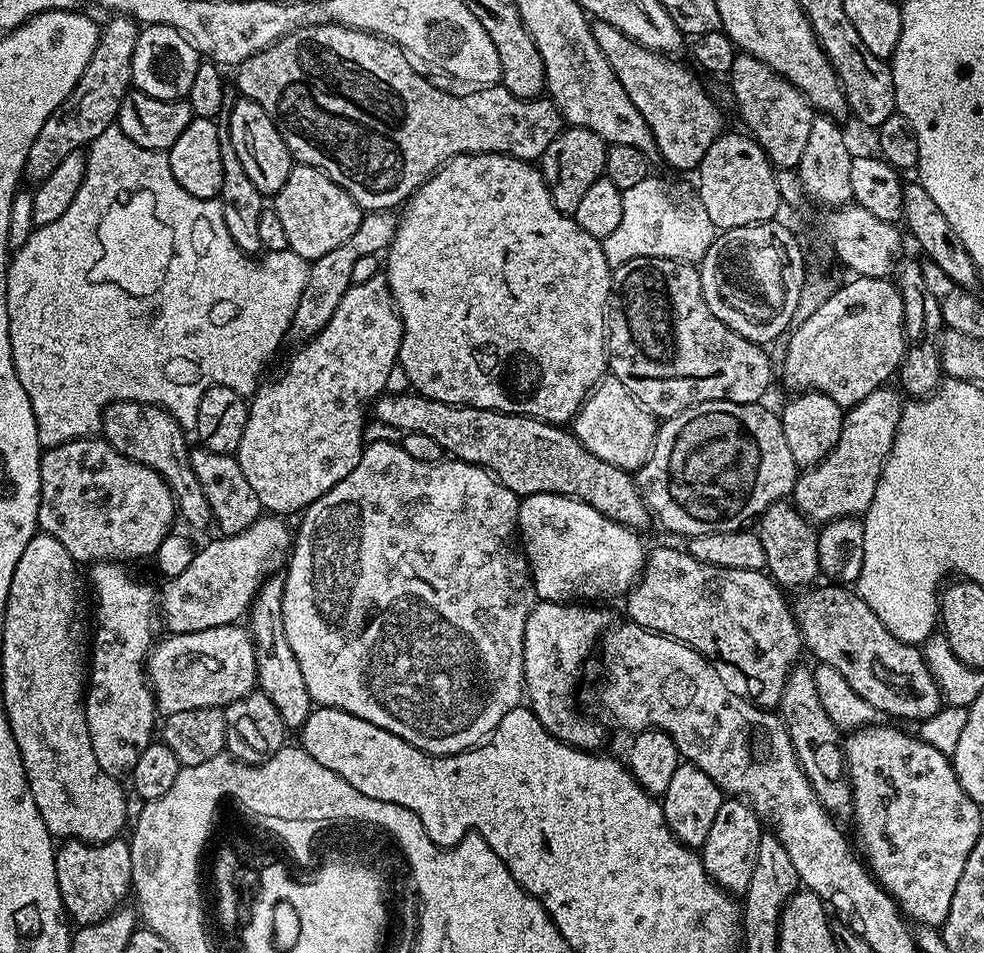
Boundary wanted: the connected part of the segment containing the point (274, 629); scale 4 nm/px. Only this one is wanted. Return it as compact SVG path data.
M268 577L252 600L246 618L246 626L252 636L252 642L255 644L257 685L277 706L284 726L290 730L298 730L312 712L314 705L309 696L309 690L306 689L306 682L303 681L298 660L286 642L282 622L281 596L283 593L283 577Z

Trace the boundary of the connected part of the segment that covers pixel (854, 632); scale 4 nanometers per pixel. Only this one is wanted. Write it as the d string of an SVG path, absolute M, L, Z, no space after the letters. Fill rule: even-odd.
M820 587L801 591L792 604L803 647L807 651L809 648L819 663L834 666L834 670L850 682L854 692L866 698L877 713L921 722L941 710L941 690L928 669L923 651L915 644L894 638L851 587Z

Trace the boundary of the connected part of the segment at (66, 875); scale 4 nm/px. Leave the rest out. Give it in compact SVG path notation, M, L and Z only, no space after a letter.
M117 838L105 844L84 844L81 840L61 843L56 848L56 873L65 913L80 926L102 922L130 896L132 859L128 840Z

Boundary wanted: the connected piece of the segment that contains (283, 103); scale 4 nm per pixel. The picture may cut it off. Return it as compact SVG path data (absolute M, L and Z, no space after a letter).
M309 24L282 37L266 50L251 56L249 60L244 60L235 69L236 84L240 87L239 95L243 99L258 102L258 106L262 106L262 110L266 110L266 114L270 114L270 118L276 123L276 128L282 134L286 146L299 163L309 164L325 172L335 184L342 186L342 190L346 190L350 194L350 198L354 198L354 202L364 210L392 210L403 205L408 197L417 192L446 161L452 160L456 156L464 156L467 152L497 152L519 160L539 161L540 157L544 155L546 146L550 146L550 142L554 142L556 135L562 131L560 111L556 109L551 99L523 100L510 94L510 90L506 90L502 86L484 86L479 90L468 90L465 96L451 96L450 93L435 88L426 77L419 76L412 69L411 63L413 64L413 61L409 59L404 49L386 38L376 36L373 32L363 32L341 24Z

